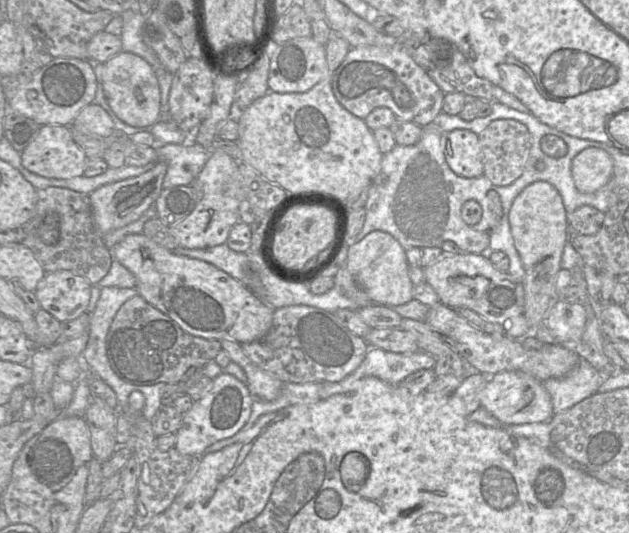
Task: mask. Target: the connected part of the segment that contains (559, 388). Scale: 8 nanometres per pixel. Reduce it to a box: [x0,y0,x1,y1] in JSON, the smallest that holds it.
[543,359,610,415]

